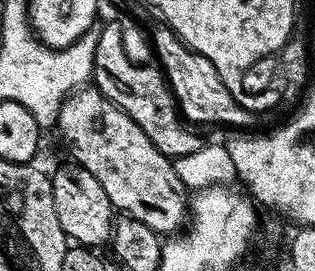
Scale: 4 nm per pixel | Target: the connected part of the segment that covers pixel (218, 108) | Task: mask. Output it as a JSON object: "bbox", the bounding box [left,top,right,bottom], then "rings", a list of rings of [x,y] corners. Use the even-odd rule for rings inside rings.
{"bbox":[152,25,274,129],"rings":[[[167,25],[156,27],[152,35],[154,47],[162,61],[161,68],[169,87],[177,98],[181,114],[192,123],[224,123],[236,129],[268,129],[274,124],[273,112],[255,112],[246,110],[236,97],[222,84],[217,69],[206,57],[192,51],[179,39],[176,32]],[[248,127],[248,128],[244,128]],[[260,127],[260,128],[256,128]]]}

